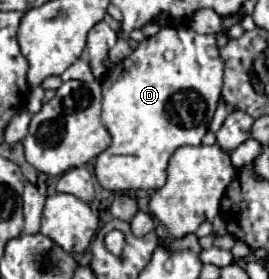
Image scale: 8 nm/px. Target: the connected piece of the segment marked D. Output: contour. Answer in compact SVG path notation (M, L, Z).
M174 26L160 28L156 36L150 36L126 60L114 66L114 70L102 78L102 124L108 128L112 144L108 146L108 152L102 152L96 158L96 178L100 185L112 192L162 188L166 182L166 164L174 150L184 144L200 146L204 134L208 132L208 124L212 122L214 110L220 102L222 74L224 64L216 48L216 36L202 36L192 28Z

